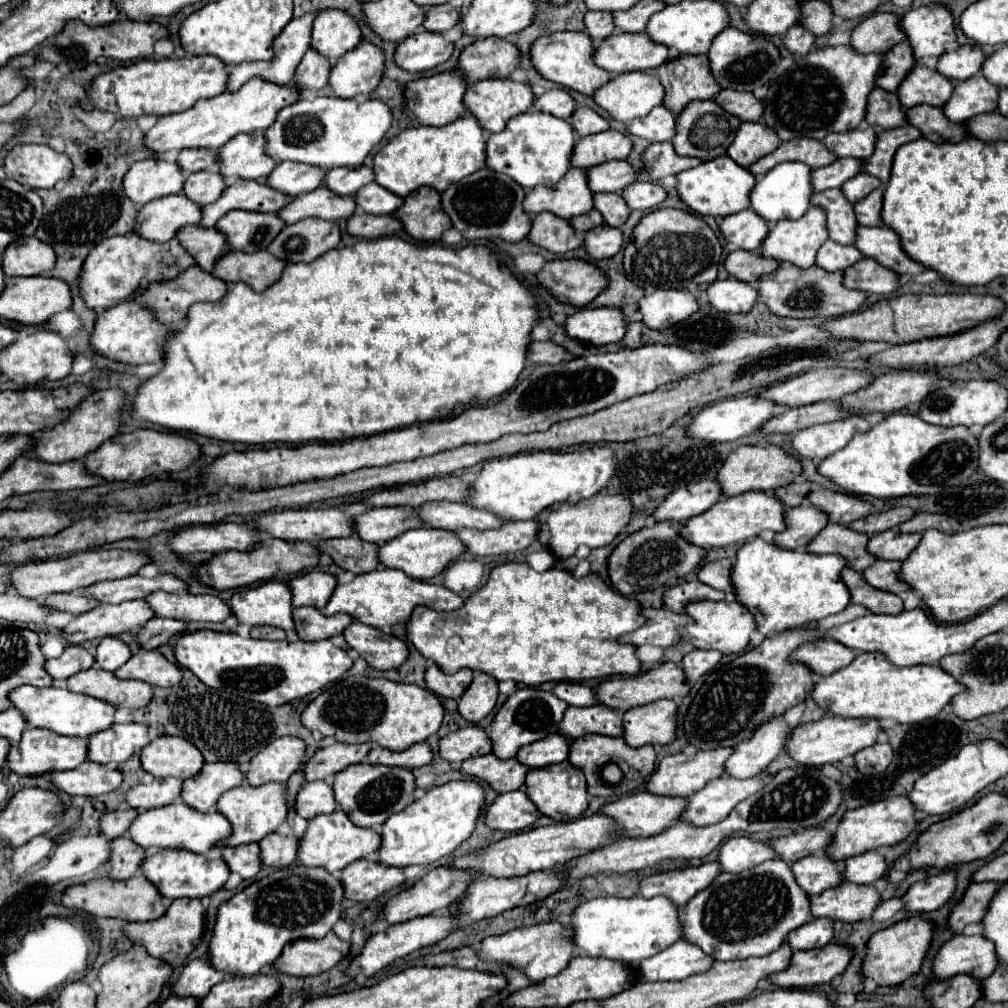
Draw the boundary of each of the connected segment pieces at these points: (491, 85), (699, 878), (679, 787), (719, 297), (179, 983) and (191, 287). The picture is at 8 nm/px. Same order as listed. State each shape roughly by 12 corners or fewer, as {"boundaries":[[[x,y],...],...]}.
{"boundaries":[[[484,79],[464,103],[486,131],[528,111],[528,83]],[[720,863],[656,873],[640,895],[684,907],[720,875]],[[730,747],[660,761],[646,791],[690,797],[724,773]],[[734,277],[714,281],[708,301],[726,313],[746,313],[758,287]],[[194,959],[172,981],[178,997],[202,999],[228,975]],[[198,265],[150,285],[140,299],[182,327],[190,305],[220,301],[226,281]]]}

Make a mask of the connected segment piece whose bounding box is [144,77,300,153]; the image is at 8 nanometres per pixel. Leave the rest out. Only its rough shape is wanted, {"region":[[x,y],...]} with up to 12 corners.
{"region":[[254,77],[238,91],[160,117],[156,153],[216,151],[268,129],[300,99],[296,85]]}

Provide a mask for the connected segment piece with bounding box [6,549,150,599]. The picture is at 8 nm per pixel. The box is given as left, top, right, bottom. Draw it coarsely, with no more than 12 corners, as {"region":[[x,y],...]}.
{"region":[[122,549],[24,563],[8,577],[28,599],[130,577],[150,559]]}

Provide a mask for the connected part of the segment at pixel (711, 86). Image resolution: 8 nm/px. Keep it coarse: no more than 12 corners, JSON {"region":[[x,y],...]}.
{"region":[[706,55],[676,57],[654,69],[664,105],[680,115],[720,85]]}

